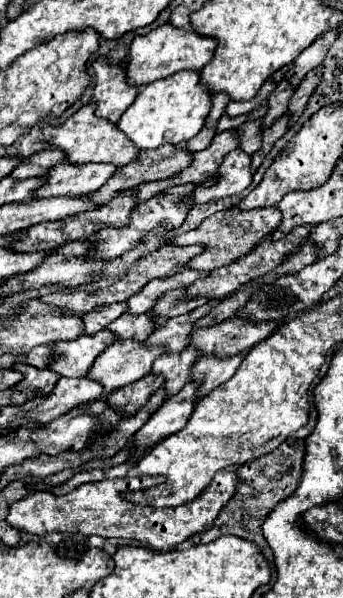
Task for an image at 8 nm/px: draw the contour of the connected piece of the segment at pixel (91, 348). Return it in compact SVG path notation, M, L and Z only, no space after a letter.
M102 330L94 336L82 336L76 338L74 342L56 342L56 360L50 366L54 372L60 376L78 376L86 374L94 360L116 340L116 334L110 330Z

